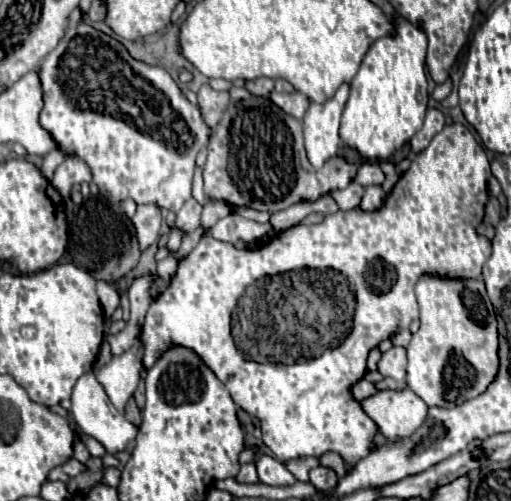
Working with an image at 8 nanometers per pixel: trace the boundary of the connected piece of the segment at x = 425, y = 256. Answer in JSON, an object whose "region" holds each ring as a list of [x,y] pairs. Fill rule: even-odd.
{"region":[[[450,124],[450,126],[444,126],[442,132],[438,132],[438,134],[432,138],[430,146],[428,146],[424,152],[420,152],[420,154],[416,154],[416,156],[412,158],[412,164],[410,164],[408,172],[404,172],[404,174],[400,176],[400,180],[396,182],[394,190],[392,190],[390,196],[386,198],[386,204],[384,204],[380,210],[362,210],[360,206],[358,209],[361,210],[348,210],[348,212],[342,212],[342,210],[340,210],[340,212],[336,212],[336,214],[326,216],[324,222],[318,224],[318,226],[304,226],[304,224],[300,224],[300,226],[288,228],[288,230],[276,234],[268,244],[264,244],[264,246],[260,246],[260,248],[254,248],[254,250],[248,250],[248,248],[236,250],[232,244],[214,240],[212,236],[202,236],[202,240],[198,242],[198,246],[196,246],[186,258],[180,260],[178,270],[176,270],[176,274],[174,274],[174,278],[172,278],[168,290],[166,290],[158,300],[154,300],[154,302],[150,304],[150,308],[148,308],[148,314],[146,314],[142,332],[140,332],[140,340],[142,340],[144,346],[146,346],[144,366],[150,368],[150,366],[156,362],[156,358],[158,358],[164,350],[168,350],[170,346],[174,346],[174,344],[186,346],[186,348],[194,350],[194,352],[206,362],[206,366],[212,368],[212,372],[224,382],[224,386],[226,386],[226,390],[230,392],[232,400],[234,400],[242,410],[246,410],[246,412],[252,414],[252,416],[258,416],[258,420],[260,420],[260,424],[262,424],[262,442],[274,452],[274,456],[276,456],[280,462],[288,462],[288,460],[302,458],[302,456],[320,458],[320,456],[326,454],[326,452],[336,452],[336,454],[340,454],[340,456],[346,460],[348,466],[354,466],[358,460],[366,458],[366,456],[374,450],[374,436],[376,436],[376,432],[378,432],[378,426],[366,416],[362,404],[352,396],[352,386],[358,384],[358,382],[364,378],[364,374],[368,372],[366,362],[368,362],[370,350],[376,348],[382,340],[390,338],[398,328],[408,328],[410,322],[418,318],[418,302],[416,302],[416,298],[414,298],[414,284],[416,284],[416,280],[418,280],[422,274],[440,274],[440,276],[448,276],[448,278],[466,278],[466,280],[468,280],[468,278],[480,278],[482,266],[484,266],[484,262],[486,262],[488,256],[490,256],[490,240],[478,236],[478,232],[476,232],[476,226],[482,222],[484,206],[486,206],[486,200],[488,200],[488,194],[486,194],[488,178],[490,178],[490,162],[488,162],[488,158],[486,158],[484,148],[476,142],[476,138],[472,136],[472,132],[470,132],[464,124]],[[466,210],[476,212],[476,214],[474,214],[474,216],[468,216]],[[384,292],[388,292],[388,294],[386,294],[386,296],[388,296],[386,302],[382,302]],[[310,306],[312,306],[312,312],[328,312],[330,308],[336,308],[336,310],[342,314],[342,318],[344,318],[344,338],[346,338],[346,332],[350,332],[350,334],[348,334],[346,340],[342,340],[342,344],[338,344],[338,348],[334,348],[334,350],[330,350],[330,352],[324,352],[322,356],[318,356],[318,358],[314,358],[314,360],[308,360],[308,362],[302,362],[302,364],[292,364],[292,366],[286,366],[286,364],[254,364],[254,360],[242,360],[242,356],[238,356],[238,350],[242,352],[242,344],[248,346],[250,342],[258,342],[258,340],[262,340],[262,344],[264,344],[264,340],[268,338],[268,348],[270,348],[270,320],[282,320],[282,314],[284,314],[286,308],[302,308],[302,310],[308,308],[308,310],[310,310]]]}

